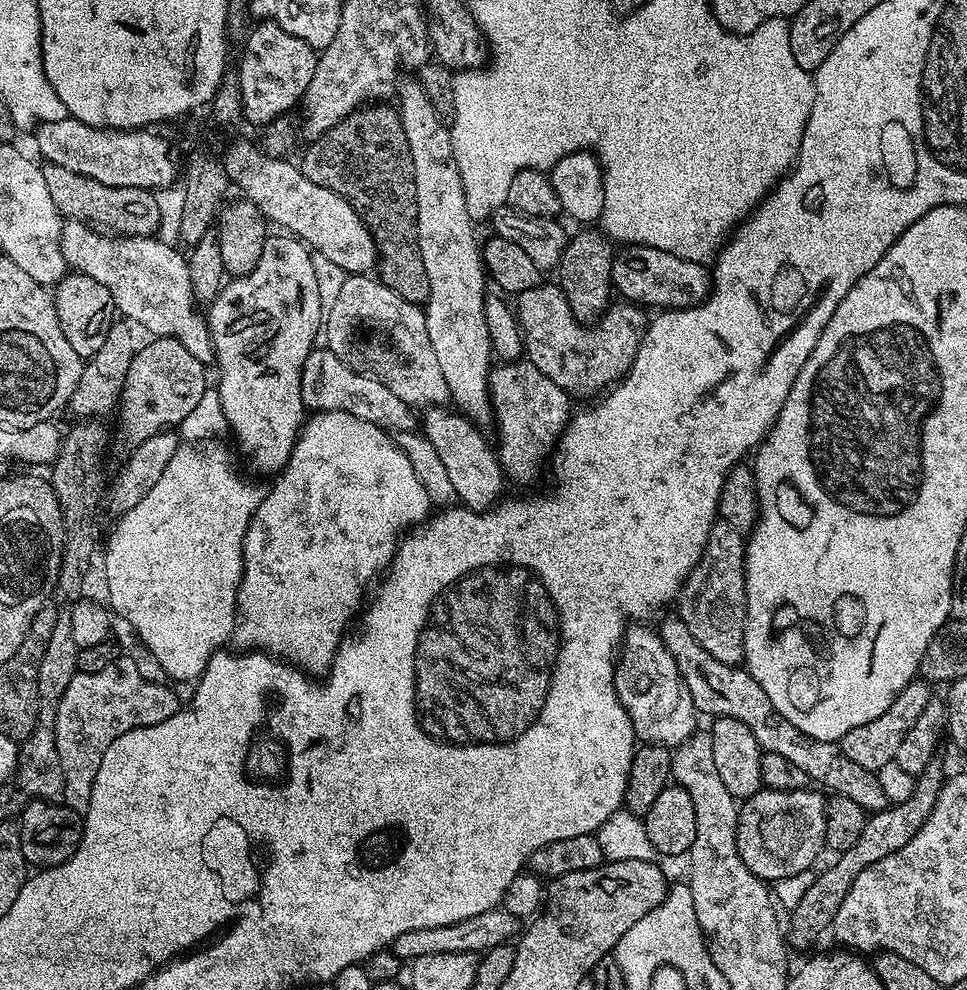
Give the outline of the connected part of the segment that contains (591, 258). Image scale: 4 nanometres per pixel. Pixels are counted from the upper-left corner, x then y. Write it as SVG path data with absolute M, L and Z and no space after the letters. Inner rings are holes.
M584 228L569 239L560 259L560 267L556 274L560 276L558 286L567 296L570 308L575 317L584 323L591 323L607 311L613 295L612 258L614 255L611 243L604 234L596 228ZM594 229L594 230L590 230Z

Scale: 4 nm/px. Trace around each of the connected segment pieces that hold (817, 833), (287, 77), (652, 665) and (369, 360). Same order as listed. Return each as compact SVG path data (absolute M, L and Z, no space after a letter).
M801 790L795 793L796 809L788 813L784 808L767 808L759 795L749 796L739 809L736 822L738 854L749 870L765 882L777 882L802 874L813 867L824 843L826 800L819 791Z
M274 22L257 25L247 33L243 41L244 53L240 56L238 83L242 116L252 124L272 124L279 116L286 115L296 103L299 105L303 101L314 76L318 52L302 42L302 38L286 34L286 30Z
M643 623L627 629L622 637L622 647L614 664L616 696L626 714L632 719L632 731L641 741L649 744L675 746L697 731L698 709L678 670L670 650L655 631L643 628Z
M365 273L347 275L334 307L325 317L325 334L328 350L340 361L357 371L368 371L407 404L442 406L449 401L449 387L430 341L427 313L379 279Z

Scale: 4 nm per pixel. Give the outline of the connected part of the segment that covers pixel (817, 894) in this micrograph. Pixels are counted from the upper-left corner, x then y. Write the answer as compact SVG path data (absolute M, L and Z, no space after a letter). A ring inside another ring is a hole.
M933 762L923 770L923 773L916 776L916 785L910 794L910 798L899 801L895 806L889 806L881 810L881 812L871 813L865 819L864 829L858 838L858 842L854 842L854 846L850 846L846 851L839 853L835 857L836 861L825 870L824 873L817 875L813 884L806 894L802 895L798 904L791 908L789 920L786 920L786 940L789 945L792 944L796 948L808 948L823 932L827 933L832 926L834 914L838 914L838 906L842 904L842 898L848 893L849 886L854 882L854 878L861 872L863 868L869 868L874 862L878 862L882 858L886 858L891 852L897 852L906 846L906 842L910 842L910 838L914 838L914 834L918 834L918 830L922 830L922 826L926 822L926 818L930 818L930 814L934 810L934 806L940 797L942 787L942 775L940 776L939 763Z

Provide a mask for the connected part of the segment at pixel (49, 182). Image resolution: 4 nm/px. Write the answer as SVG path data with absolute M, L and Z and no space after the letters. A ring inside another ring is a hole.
M45 163L42 171L46 178L46 187L53 198L54 206L63 217L78 222L96 222L92 220L113 220L120 224L123 220L132 220L135 216L157 215L156 197L144 188L115 188L106 186L97 180L80 176L77 172L66 170L57 164Z

